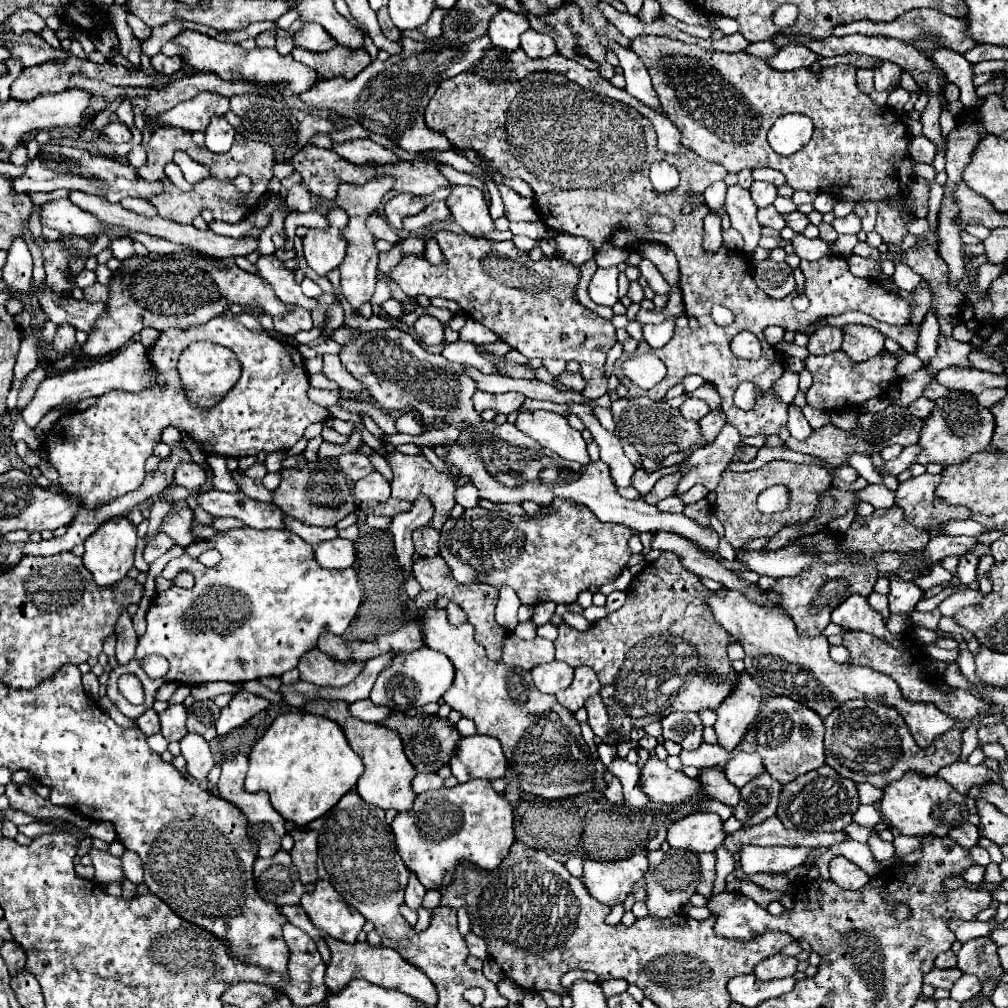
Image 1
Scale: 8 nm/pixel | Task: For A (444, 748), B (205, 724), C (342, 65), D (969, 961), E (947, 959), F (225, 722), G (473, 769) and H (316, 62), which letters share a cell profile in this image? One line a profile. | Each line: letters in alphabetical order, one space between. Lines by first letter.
A
B
C H
D
E
F
G

